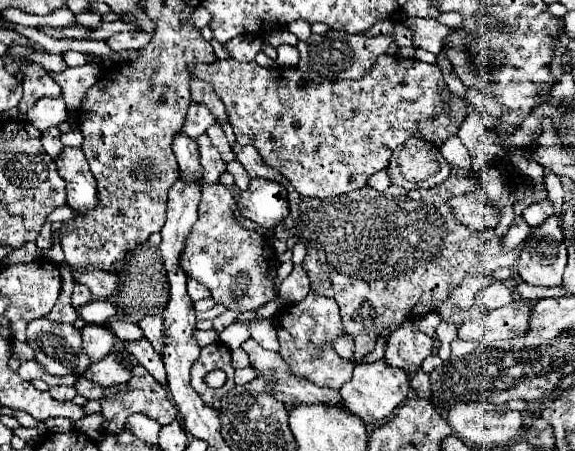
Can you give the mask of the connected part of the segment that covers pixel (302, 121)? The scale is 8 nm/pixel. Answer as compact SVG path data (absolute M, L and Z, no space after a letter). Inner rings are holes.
M382 55L378 57L378 63L374 63L374 69L372 73L368 73L366 77L358 79L358 81L334 81L334 83L314 83L310 79L306 79L306 73L298 71L296 67L274 67L274 69L266 69L266 67L260 67L258 63L242 63L242 61L236 61L236 59L228 59L228 61L214 61L210 65L188 65L188 73L192 75L192 79L202 79L202 81L208 81L216 95L220 97L220 101L226 105L226 113L228 113L228 119L230 119L230 125L234 129L234 135L236 135L236 141L240 145L252 145L260 157L266 161L266 165L278 169L296 189L298 195L302 197L318 197L318 199L324 199L324 197L336 197L336 195L342 195L342 193L350 193L350 191L356 191L356 189L364 189L368 187L368 177L374 175L376 171L382 171L388 167L390 163L390 157L392 157L392 151L406 143L410 137L422 137L424 141L430 141L434 147L442 147L442 143L452 137L452 135L458 135L460 131L460 125L462 121L460 119L452 119L448 117L448 103L442 99L442 91L446 93L448 91L448 85L442 77L442 71L438 65L430 65L430 63L422 63L418 59L404 59L402 55Z

